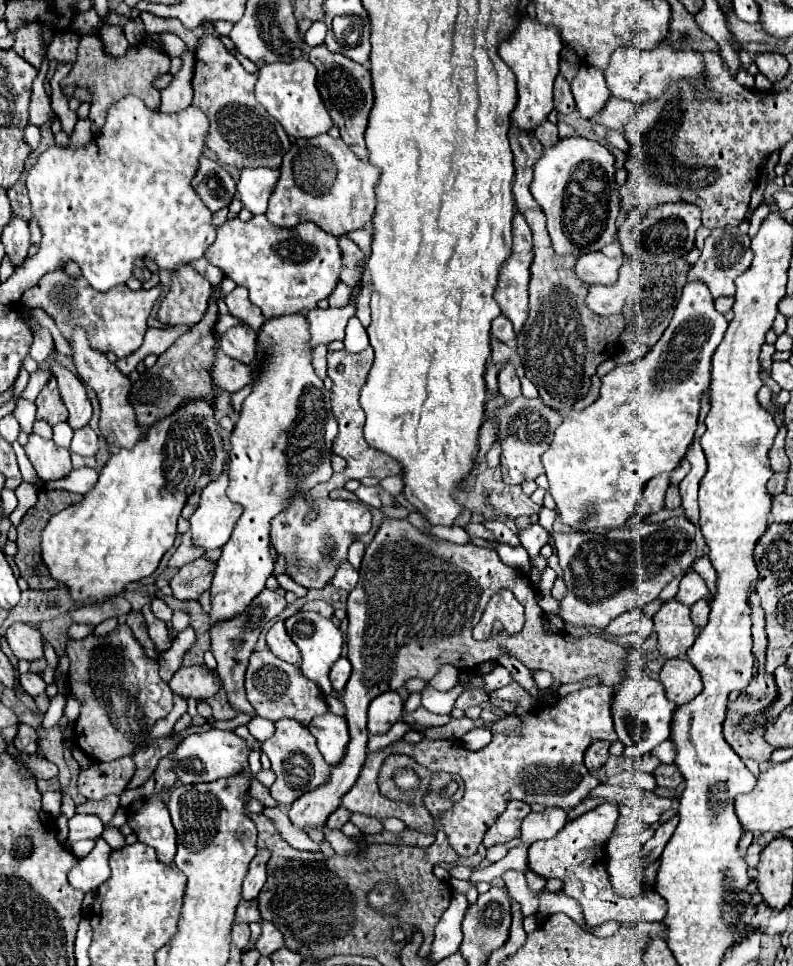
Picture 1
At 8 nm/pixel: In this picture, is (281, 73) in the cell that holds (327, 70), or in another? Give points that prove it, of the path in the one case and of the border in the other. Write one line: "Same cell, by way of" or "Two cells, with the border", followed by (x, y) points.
Two cells, with the border (306, 58), (316, 67), (316, 86), (321, 94), (321, 99), (324, 101), (325, 109), (328, 109), (333, 125)

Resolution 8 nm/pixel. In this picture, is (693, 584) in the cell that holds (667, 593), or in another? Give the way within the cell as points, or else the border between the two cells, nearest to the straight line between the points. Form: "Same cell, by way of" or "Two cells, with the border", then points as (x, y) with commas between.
Two cells, with the border (675, 599), (676, 594), (678, 594), (678, 590), (680, 589), (680, 582), (684, 575)

